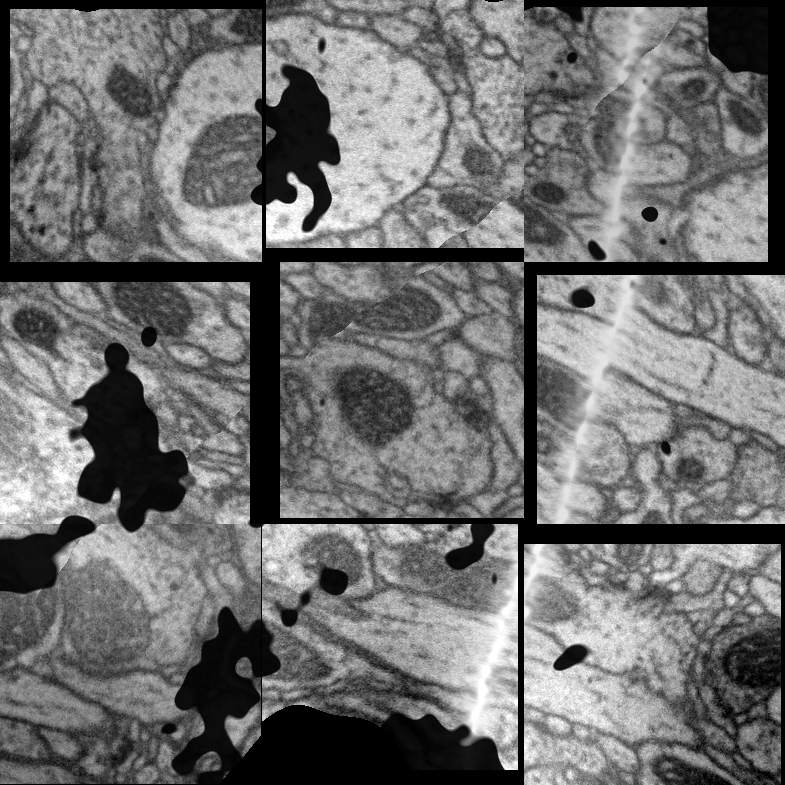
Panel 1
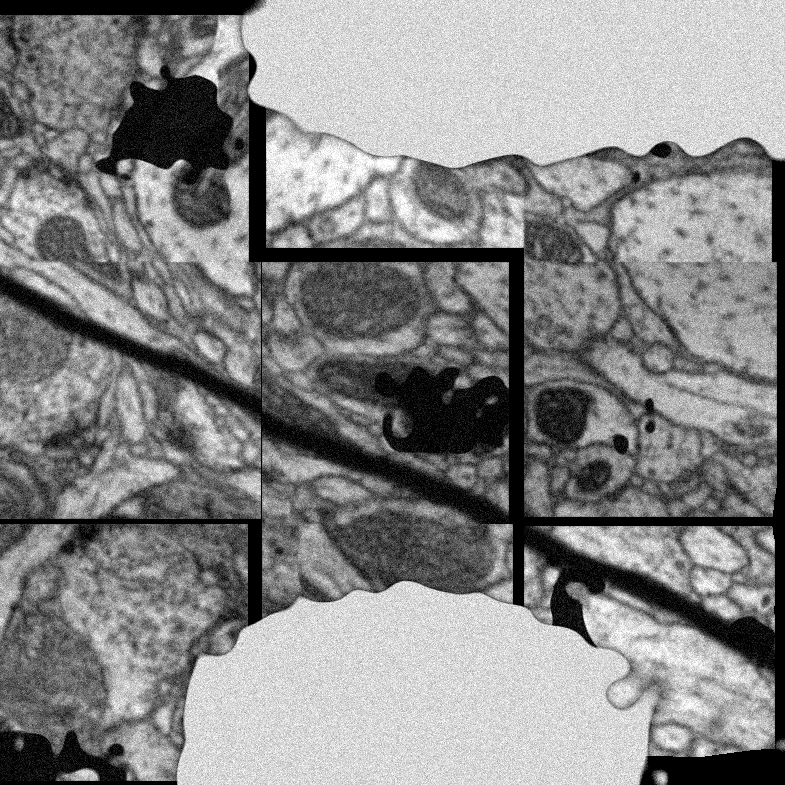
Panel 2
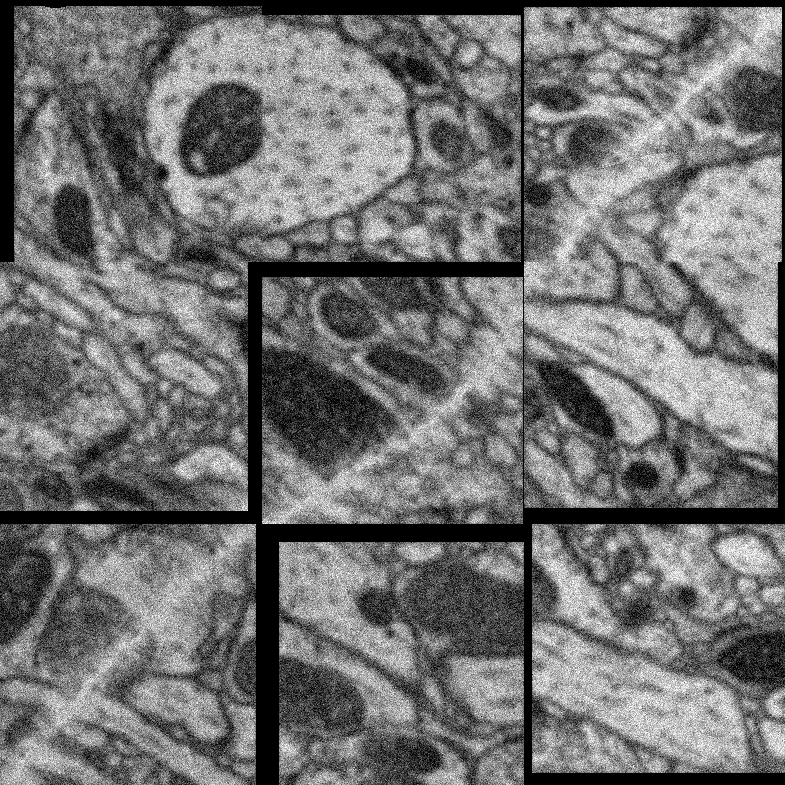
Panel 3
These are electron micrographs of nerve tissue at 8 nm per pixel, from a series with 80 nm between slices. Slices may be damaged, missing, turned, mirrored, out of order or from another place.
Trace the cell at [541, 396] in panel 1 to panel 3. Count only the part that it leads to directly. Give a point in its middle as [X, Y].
[593, 404]

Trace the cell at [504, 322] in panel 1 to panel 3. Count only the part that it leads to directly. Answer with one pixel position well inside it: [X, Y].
[512, 376]

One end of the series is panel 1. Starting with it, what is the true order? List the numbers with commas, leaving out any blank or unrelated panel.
1, 3, 2

